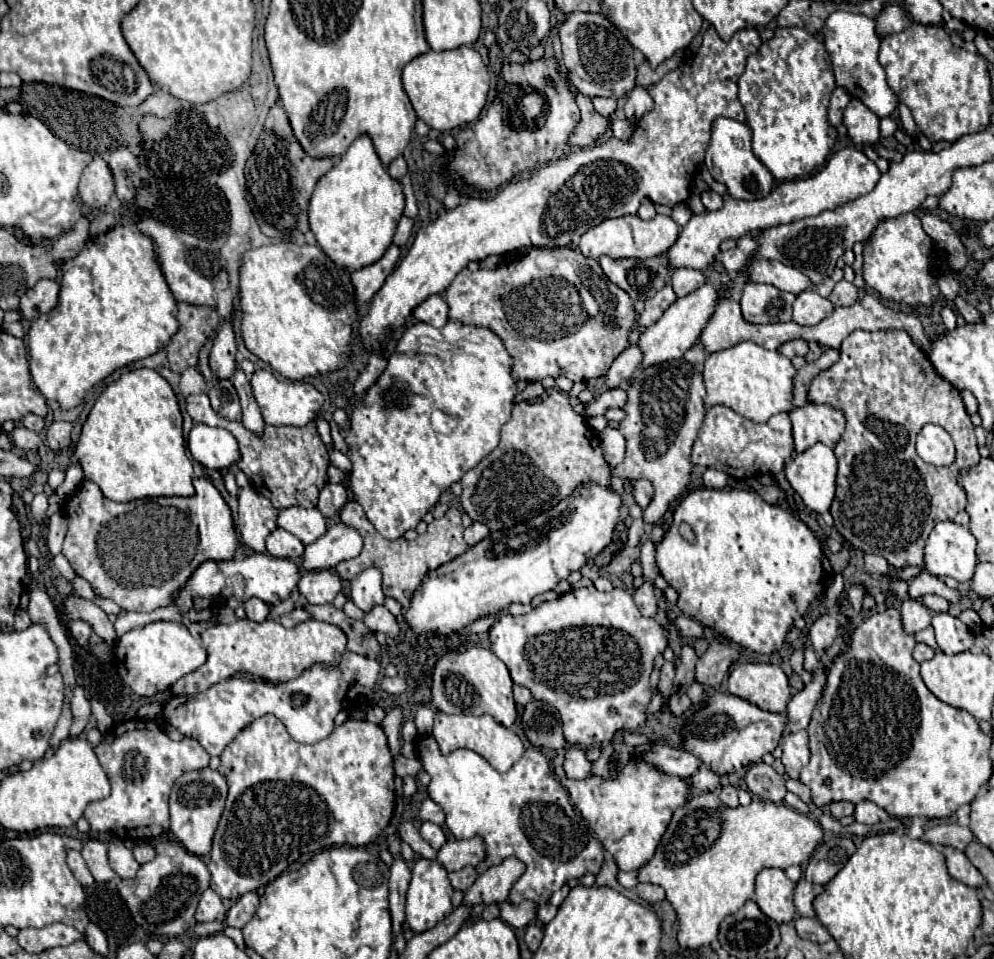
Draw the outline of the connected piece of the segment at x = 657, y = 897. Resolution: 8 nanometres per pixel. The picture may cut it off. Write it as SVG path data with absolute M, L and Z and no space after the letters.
M637 884L637 894L649 902L649 904L655 904L655 902L663 902L665 900L665 892L659 888L659 886L653 886L653 884Z

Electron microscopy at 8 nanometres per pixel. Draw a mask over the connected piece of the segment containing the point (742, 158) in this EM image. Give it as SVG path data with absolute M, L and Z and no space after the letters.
M717 118L711 128L711 142L705 154L705 166L713 180L727 186L727 194L735 200L761 200L771 192L773 176L751 150L751 128L733 118Z

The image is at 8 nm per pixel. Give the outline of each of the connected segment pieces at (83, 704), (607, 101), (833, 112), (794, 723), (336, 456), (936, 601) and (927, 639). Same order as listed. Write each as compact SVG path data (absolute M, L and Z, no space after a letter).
M75 688L75 696L71 700L71 710L73 710L73 724L71 724L69 736L77 738L83 734L83 730L91 718L91 708L89 708L89 702L81 688Z
M593 98L593 106L601 116L609 118L617 108L617 100L615 98Z
M835 88L833 96L831 96L831 104L829 104L829 124L833 124L833 128L837 128L841 124L843 118L843 110L849 104L849 94L843 88Z
M827 670L817 674L801 692L797 692L789 700L789 704L787 704L787 716L789 716L787 732L799 732L799 730L807 728L809 718L817 706L817 700L821 698L821 692L825 688L825 676L827 676Z
M333 450L331 452L331 464L337 466L337 468L341 468L345 474L351 472L351 460L345 454L341 454L339 450Z
M931 594L924 596L922 601L929 610L935 613L947 612L950 605L944 598Z
M931 626L925 628L925 630L921 630L921 632L917 632L917 634L915 634L915 640L917 640L917 642L923 642L923 644L927 644L929 648L933 648L935 652L939 652L937 642L935 642L935 634L933 634L933 628L931 628Z

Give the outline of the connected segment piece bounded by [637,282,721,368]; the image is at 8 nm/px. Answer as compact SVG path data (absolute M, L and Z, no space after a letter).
M703 284L701 288L697 288L695 292L691 292L689 296L683 296L683 298L677 298L665 312L663 316L653 324L649 326L641 338L639 338L639 346L643 350L643 362L641 362L641 368L647 368L647 366L653 366L653 364L659 364L659 362L665 362L665 360L675 360L675 358L681 358L691 346L695 346L701 330L705 328L705 324L709 322L709 318L713 316L717 304L719 304L719 298L721 298L721 290L717 290L713 284Z

